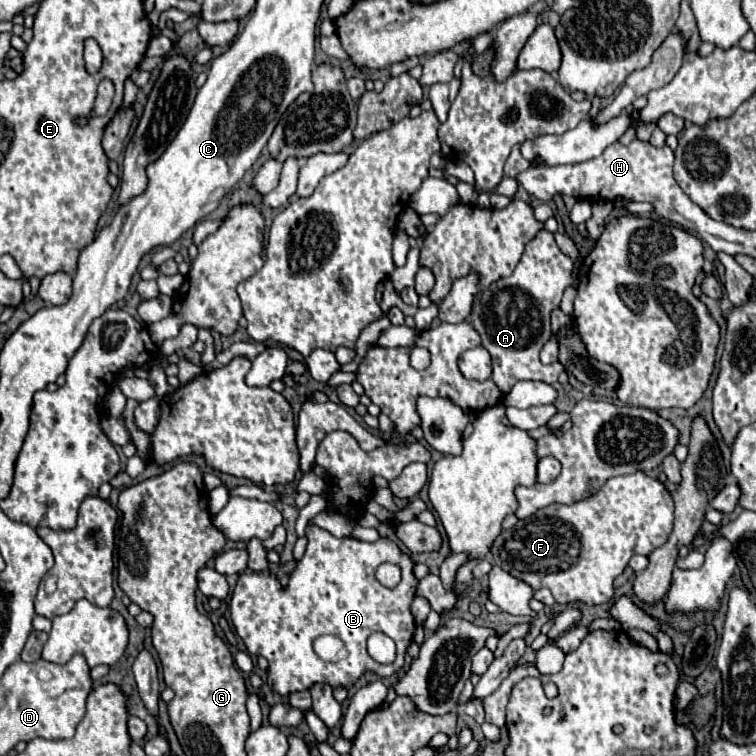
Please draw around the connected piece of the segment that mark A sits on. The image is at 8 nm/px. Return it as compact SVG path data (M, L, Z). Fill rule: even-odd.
M541 230L527 246L515 268L507 278L499 278L489 288L483 288L471 308L469 322L481 338L481 346L491 354L493 360L493 382L503 394L509 394L519 380L541 380L555 384L563 372L561 364L545 366L539 360L539 352L549 342L551 312L559 308L565 288L573 282L573 260L565 256L551 232Z

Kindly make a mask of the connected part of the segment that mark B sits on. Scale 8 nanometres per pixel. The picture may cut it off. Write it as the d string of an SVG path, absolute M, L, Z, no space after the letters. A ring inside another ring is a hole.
M309 524L307 550L305 550L305 556L297 562L295 570L289 574L289 584L283 588L277 576L273 574L251 572L251 574L239 576L233 598L231 598L231 620L237 634L245 642L247 652L251 656L267 658L269 662L267 684L271 686L273 692L287 696L293 692L309 690L317 682L329 684L331 688L339 688L339 686L351 688L361 678L363 672L371 670L377 676L387 678L387 676L397 674L403 668L405 652L415 632L415 620L409 610L415 598L415 590L417 590L417 578L413 574L413 560L407 554L403 554L395 542L387 538L381 538L377 542L361 542L351 536L335 538L327 530L315 524ZM383 562L391 562L401 568L403 578L393 590L383 588L375 578L375 570ZM371 632L383 632L397 644L395 662L379 664L367 654L367 638Z

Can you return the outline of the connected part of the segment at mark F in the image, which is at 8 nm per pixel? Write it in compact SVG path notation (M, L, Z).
M633 472L633 474L623 474L623 476L613 476L609 478L603 488L599 488L597 492L593 492L591 496L587 496L587 500L577 500L573 504L553 504L549 508L543 508L539 510L533 518L527 518L527 520L519 520L513 528L509 530L503 530L495 542L491 544L491 560L493 564L497 564L499 568L503 568L505 572L509 572L511 576L519 578L519 580L525 580L529 586L533 586L535 590L539 590L541 586L549 588L553 598L559 602L559 604L571 604L571 602L585 602L585 604L591 604L591 606L597 606L597 604L603 604L603 602L609 602L613 598L613 580L625 570L625 566L629 564L631 556L633 554L643 554L643 556L649 556L655 548L663 546L669 538L673 530L673 498L671 494L667 492L667 488L655 480L655 478L649 478L645 472Z

